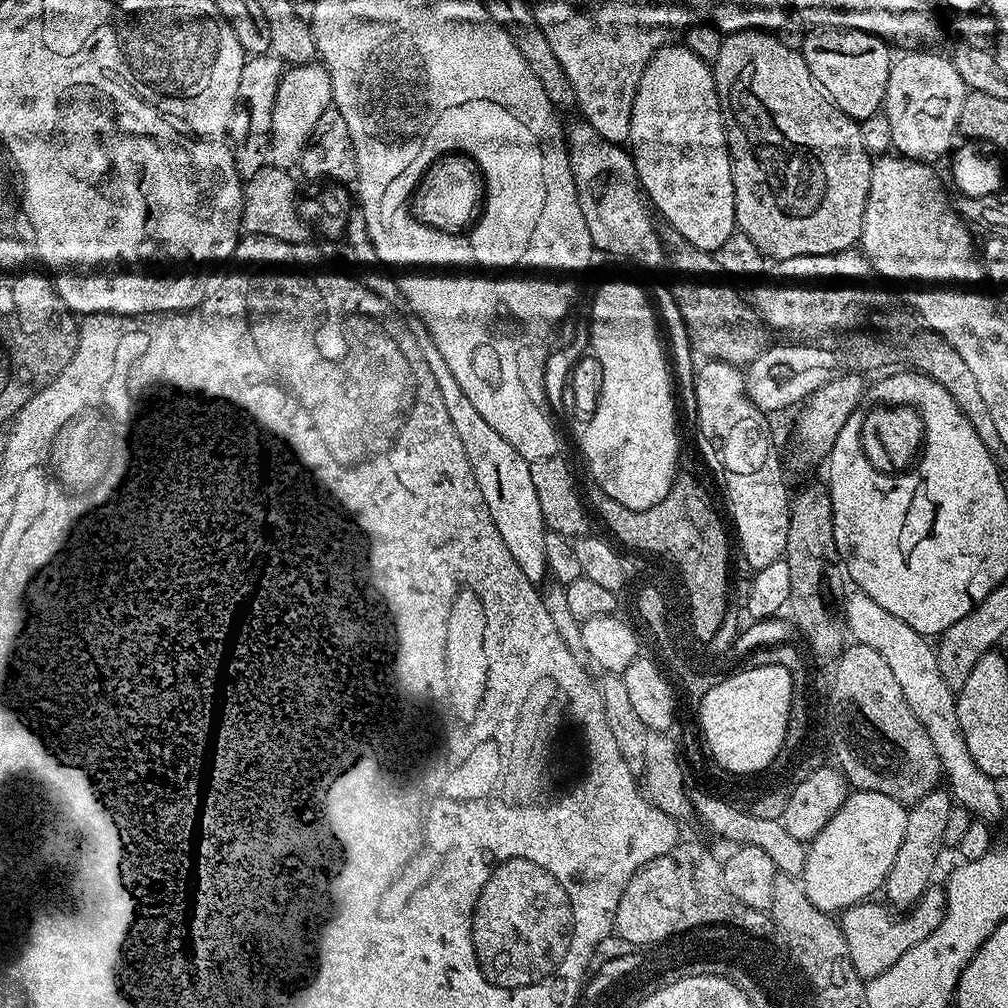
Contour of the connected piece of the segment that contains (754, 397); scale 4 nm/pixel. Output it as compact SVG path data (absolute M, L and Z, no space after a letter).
M812 342L784 343L788 344L773 343L765 348L763 354L757 360L747 365L746 368L746 395L749 400L754 402L754 406L758 406L761 412L765 414L780 412L783 408L790 407L791 404L793 406L799 405L807 400L810 394L814 394L814 390L818 390L818 386L826 386L826 382L831 380L837 371L836 356L830 349L815 348L815 343Z

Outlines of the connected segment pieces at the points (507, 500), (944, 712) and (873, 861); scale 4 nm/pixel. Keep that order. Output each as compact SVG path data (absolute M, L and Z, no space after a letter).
M412 318L407 321L410 334L418 342L418 350L422 350L422 358L426 358L426 366L430 366L430 374L434 374L434 382L438 382L438 390L442 393L442 402L450 414L450 423L458 433L458 438L466 450L466 458L472 467L474 478L478 482L478 490L482 490L482 498L486 502L486 510L490 510L490 518L494 518L494 526L498 526L498 534L502 534L502 542L506 542L506 550L518 562L522 574L532 584L539 585L540 579L547 577L546 538L548 532L544 527L542 506L538 502L538 494L534 490L534 482L530 478L530 462L478 414L477 408L466 398L462 386L458 386L454 374L450 374L450 366L446 366L446 358L438 354L438 346L434 346L434 338L426 330L421 320Z
M859 590L853 593L842 604L847 635L857 644L878 650L878 654L882 654L883 660L890 665L902 690L902 698L906 698L906 706L910 706L910 710L914 710L914 718L926 726L926 734L930 734L930 742L934 742L934 750L938 750L940 770L946 777L946 784L948 780L946 788L953 801L967 808L973 817L985 822L998 819L1000 792L996 789L997 781L982 774L982 770L978 770L974 763L974 758L970 758L966 738L962 738L962 726L958 726L956 692L942 678L942 670L938 670L933 641L914 630L914 626L906 626L906 622L890 614L890 610L882 610L882 606L878 606L878 602L874 602L874 598L866 593Z
M859 790L849 794L834 818L807 845L802 883L809 902L818 910L836 914L875 897L872 895L883 889L898 846L906 838L907 817L908 808L886 794Z

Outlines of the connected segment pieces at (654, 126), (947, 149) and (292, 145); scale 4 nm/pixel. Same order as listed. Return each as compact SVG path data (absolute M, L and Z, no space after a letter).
M683 43L665 44L650 58L638 82L630 114L630 151L641 189L657 213L665 216L667 227L678 230L686 242L716 254L737 231L732 159L724 133L724 119L711 67Z
M908 50L905 56L897 55L892 61L890 78L886 82L884 95L884 117L890 122L892 148L899 155L909 160L936 162L939 156L947 157L953 151L952 139L958 136L958 118L962 114L962 102L966 89L962 82L962 74L954 70L951 59L947 55L939 56L936 50Z
M294 64L285 71L278 84L278 98L274 102L274 122L272 123L272 150L270 160L275 167L295 169L302 158L302 150L306 150L310 134L314 134L314 126L318 126L318 118L333 107L330 74L323 64Z

